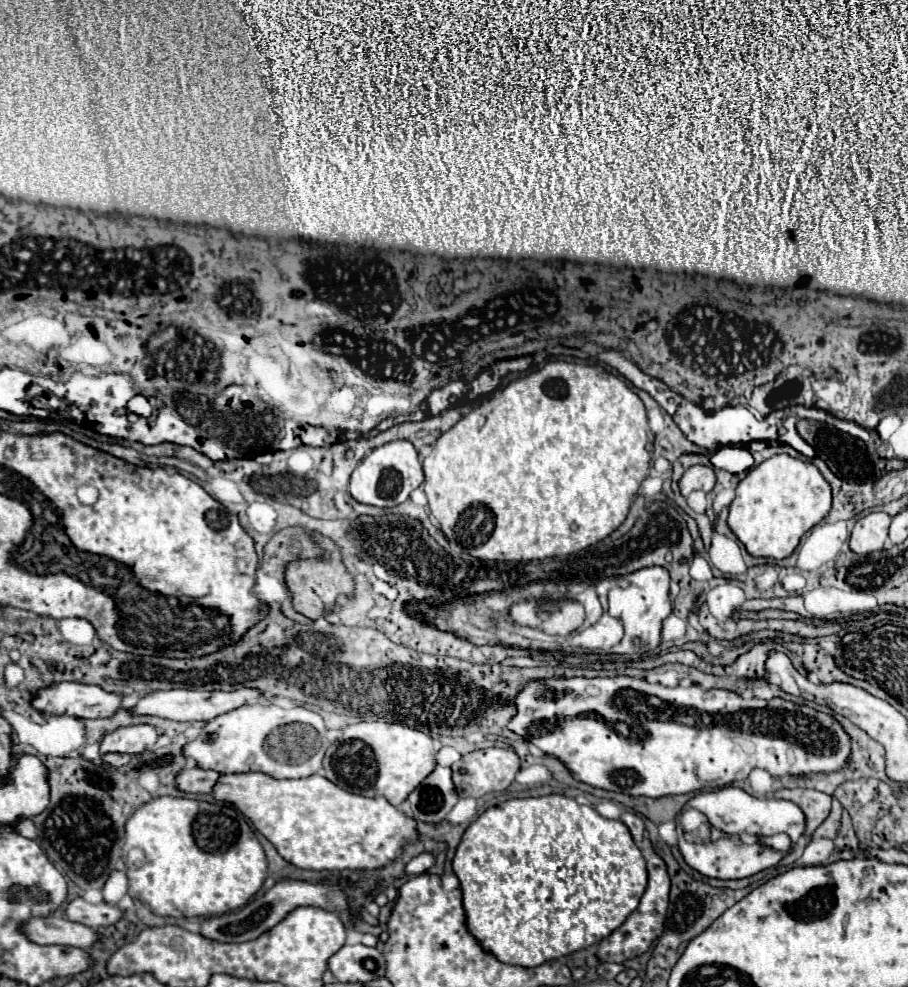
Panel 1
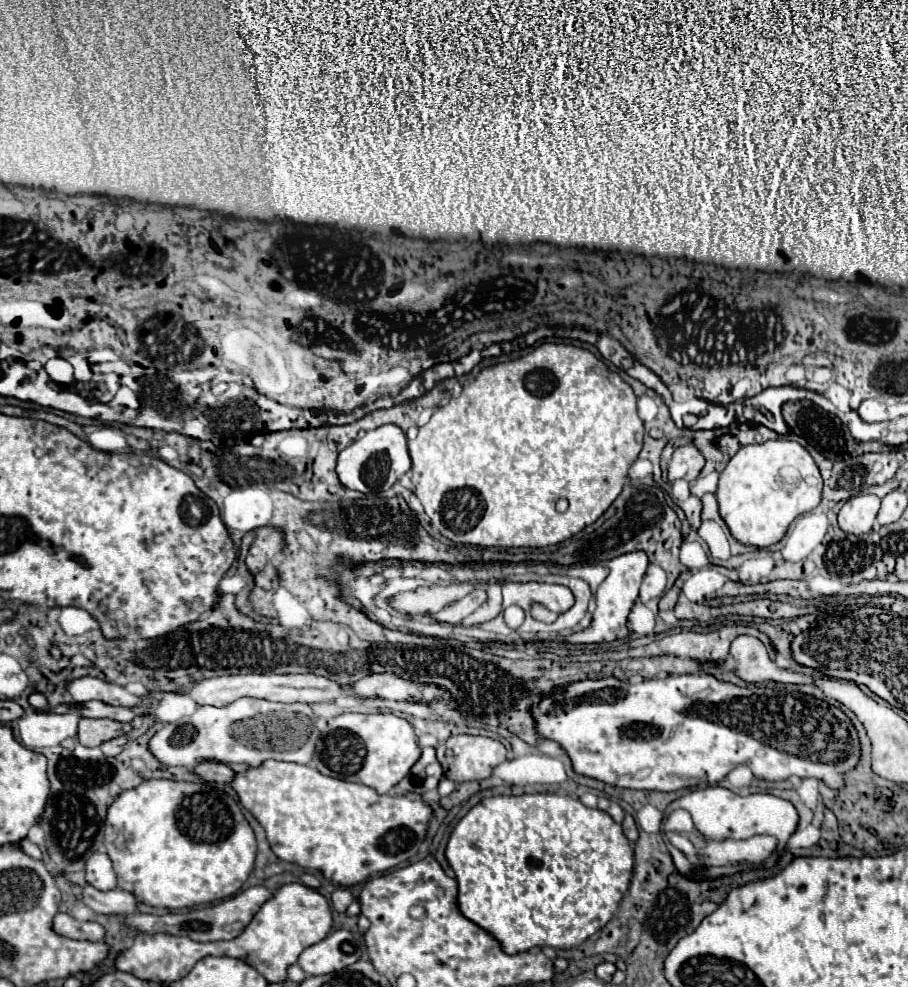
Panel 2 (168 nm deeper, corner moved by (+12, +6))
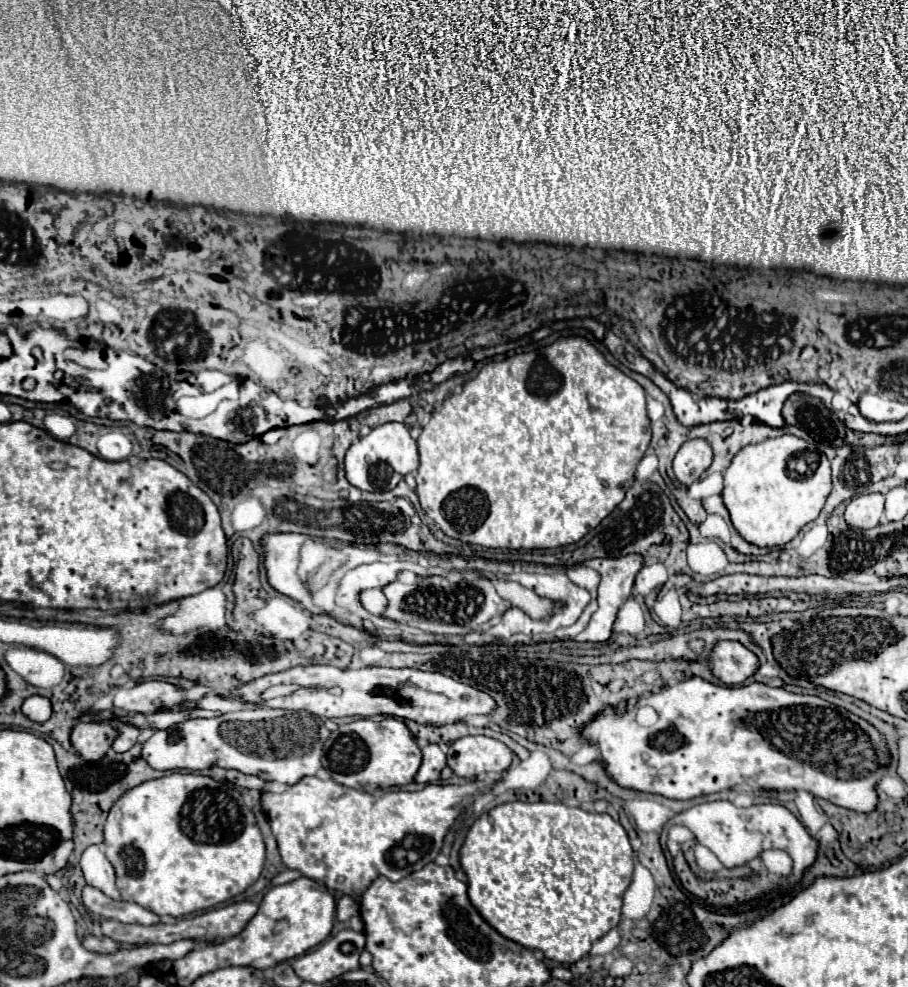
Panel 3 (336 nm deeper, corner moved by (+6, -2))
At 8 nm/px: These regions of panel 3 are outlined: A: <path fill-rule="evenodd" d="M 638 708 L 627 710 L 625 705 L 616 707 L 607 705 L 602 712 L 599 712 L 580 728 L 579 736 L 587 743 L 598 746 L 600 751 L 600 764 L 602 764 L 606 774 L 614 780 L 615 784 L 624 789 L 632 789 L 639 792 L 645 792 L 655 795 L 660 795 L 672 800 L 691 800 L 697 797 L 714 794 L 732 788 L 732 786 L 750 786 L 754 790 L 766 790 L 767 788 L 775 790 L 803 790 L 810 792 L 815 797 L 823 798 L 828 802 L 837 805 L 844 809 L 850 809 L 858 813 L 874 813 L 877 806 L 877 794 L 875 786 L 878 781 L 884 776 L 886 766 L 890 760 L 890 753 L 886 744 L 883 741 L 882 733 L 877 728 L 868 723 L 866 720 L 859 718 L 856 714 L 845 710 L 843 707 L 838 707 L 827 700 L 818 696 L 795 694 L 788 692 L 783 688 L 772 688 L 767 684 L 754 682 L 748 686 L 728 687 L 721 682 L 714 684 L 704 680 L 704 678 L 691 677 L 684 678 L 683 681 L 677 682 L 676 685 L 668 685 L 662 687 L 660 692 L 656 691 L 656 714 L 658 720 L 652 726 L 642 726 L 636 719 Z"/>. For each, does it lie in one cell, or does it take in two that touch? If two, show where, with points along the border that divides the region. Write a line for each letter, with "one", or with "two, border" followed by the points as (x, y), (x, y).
A: one

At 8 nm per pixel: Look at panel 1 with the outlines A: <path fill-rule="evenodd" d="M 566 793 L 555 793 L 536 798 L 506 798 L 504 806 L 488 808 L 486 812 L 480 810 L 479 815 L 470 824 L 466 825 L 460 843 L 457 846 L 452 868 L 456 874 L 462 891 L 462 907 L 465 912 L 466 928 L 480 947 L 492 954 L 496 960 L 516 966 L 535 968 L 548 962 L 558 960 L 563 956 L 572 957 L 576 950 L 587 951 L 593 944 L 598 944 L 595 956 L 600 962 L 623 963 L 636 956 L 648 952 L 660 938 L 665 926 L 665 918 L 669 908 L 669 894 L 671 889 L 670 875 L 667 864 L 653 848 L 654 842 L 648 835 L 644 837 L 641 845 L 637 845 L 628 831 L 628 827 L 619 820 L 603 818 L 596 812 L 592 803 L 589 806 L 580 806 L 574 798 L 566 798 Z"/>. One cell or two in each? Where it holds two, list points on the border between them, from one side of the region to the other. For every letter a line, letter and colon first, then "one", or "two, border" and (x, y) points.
A: two, border (639, 845), (647, 872), (645, 889), (625, 920), (600, 942)

